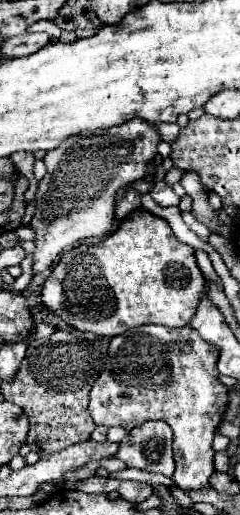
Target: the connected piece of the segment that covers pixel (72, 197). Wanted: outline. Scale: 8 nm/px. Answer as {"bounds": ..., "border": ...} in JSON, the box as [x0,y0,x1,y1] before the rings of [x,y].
{"bounds":[31,119,161,271],"border":[[[131,119],[121,127],[67,137],[57,149],[45,155],[47,175],[39,181],[37,207],[31,221],[35,229],[37,249],[33,251],[33,271],[47,269],[53,259],[75,241],[89,237],[101,239],[111,231],[113,205],[117,189],[127,187],[147,177],[147,165],[157,157],[157,145],[161,135],[155,123],[143,119]]]}

